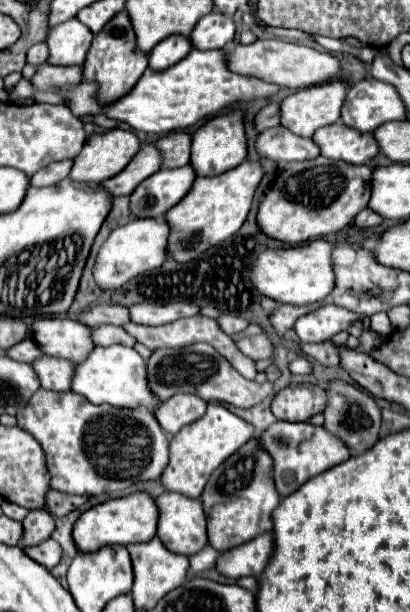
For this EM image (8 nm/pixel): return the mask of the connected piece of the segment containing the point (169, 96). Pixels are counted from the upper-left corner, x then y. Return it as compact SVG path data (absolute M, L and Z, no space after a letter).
M193 48L181 62L173 64L171 68L165 68L165 70L151 70L147 68L143 72L143 76L139 78L139 82L131 88L131 92L127 92L123 98L111 102L111 104L101 104L97 100L97 84L95 82L79 82L75 86L63 86L63 88L57 88L57 92L63 96L65 100L65 106L73 112L73 116L77 118L83 118L83 116L97 116L97 114L103 114L107 118L113 118L113 120L119 120L119 122L125 122L129 124L133 130L141 130L141 132L147 132L151 130L153 134L169 134L169 132L175 132L175 130L185 130L189 126L195 126L199 120L207 120L223 110L227 110L231 104L235 102L249 102L253 98L269 98L273 96L275 92L279 92L279 86L275 84L267 84L259 78L251 78L251 76L239 76L239 74L233 74L227 70L225 66L225 52L223 50L213 50L213 52L199 52L197 48Z

